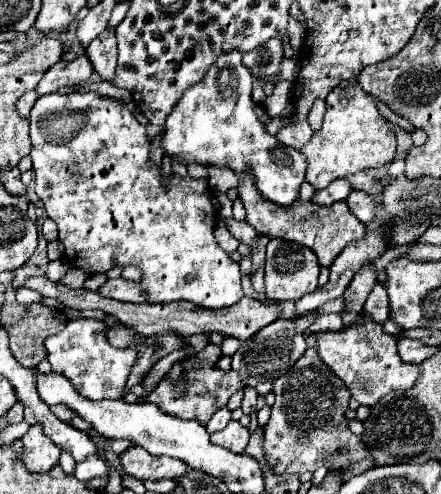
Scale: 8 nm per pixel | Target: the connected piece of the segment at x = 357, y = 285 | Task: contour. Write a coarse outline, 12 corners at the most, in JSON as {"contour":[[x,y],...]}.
{"contour":[[363,267],[343,293],[345,313],[361,313],[377,275]]}

